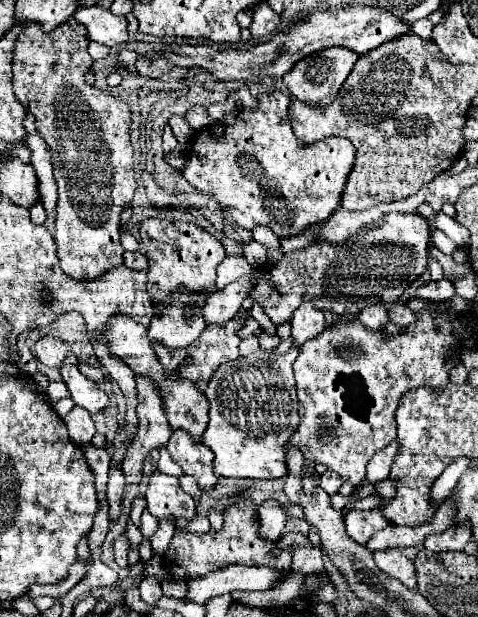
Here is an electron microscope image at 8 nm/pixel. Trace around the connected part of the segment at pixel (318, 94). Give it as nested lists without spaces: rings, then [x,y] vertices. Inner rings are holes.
[[[345,48],[321,50],[317,54],[311,54],[309,58],[303,58],[301,62],[297,62],[297,66],[293,66],[293,70],[289,74],[285,74],[283,84],[301,102],[317,104],[317,106],[327,106],[329,102],[333,102],[333,98],[337,96],[341,84],[351,74],[355,62],[357,62],[357,54],[351,52],[351,50],[345,50]]]

